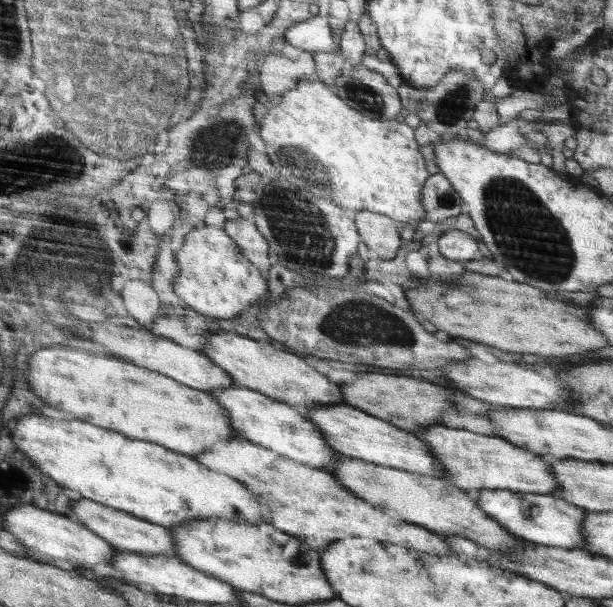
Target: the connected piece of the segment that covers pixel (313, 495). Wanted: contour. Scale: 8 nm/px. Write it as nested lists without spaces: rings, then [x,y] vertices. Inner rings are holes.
[[[239,438],[221,441],[211,449],[191,457],[209,469],[245,481],[245,485],[253,485],[253,489],[257,489],[257,493],[261,493],[261,497],[269,501],[269,509],[273,509],[271,525],[277,525],[277,529],[285,529],[285,533],[301,537],[301,541],[305,541],[313,549],[325,551],[333,541],[347,537],[365,537],[381,539],[383,543],[400,545],[420,552],[452,555],[451,548],[443,540],[441,533],[409,522],[393,512],[385,512],[363,498],[357,498],[329,471],[313,469],[291,461],[252,441]]]

